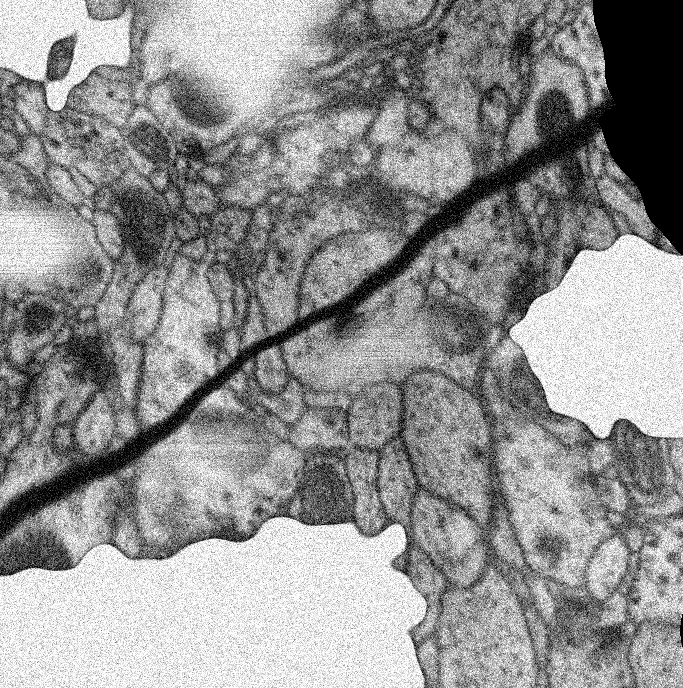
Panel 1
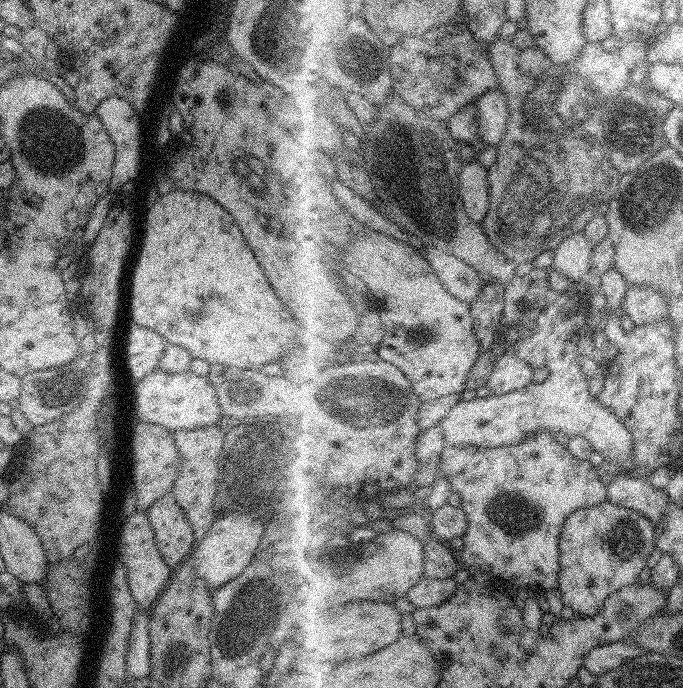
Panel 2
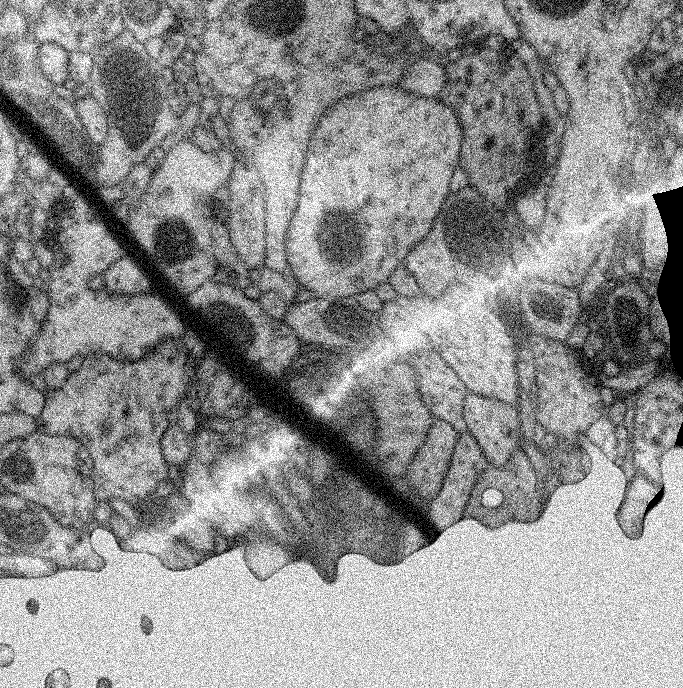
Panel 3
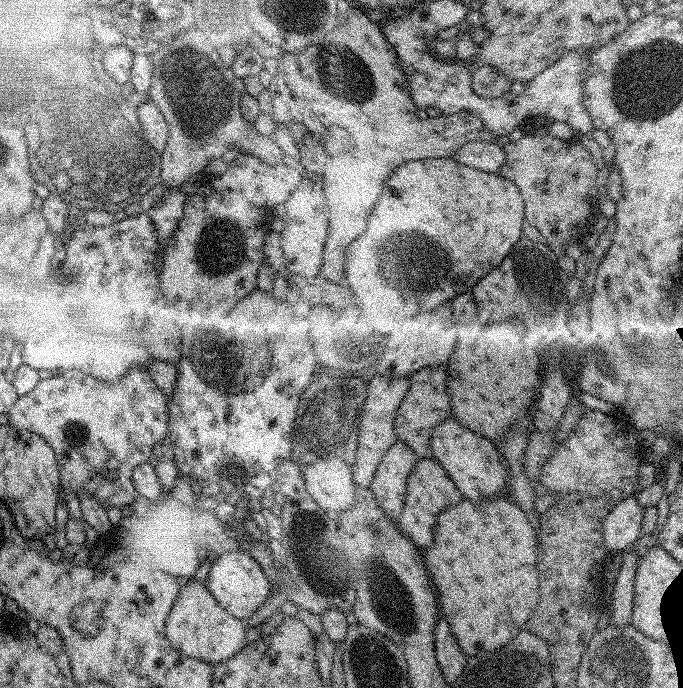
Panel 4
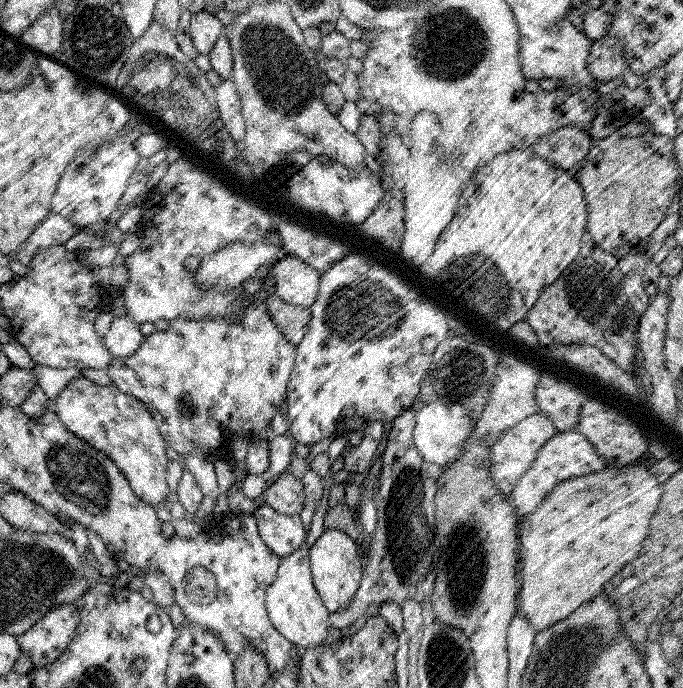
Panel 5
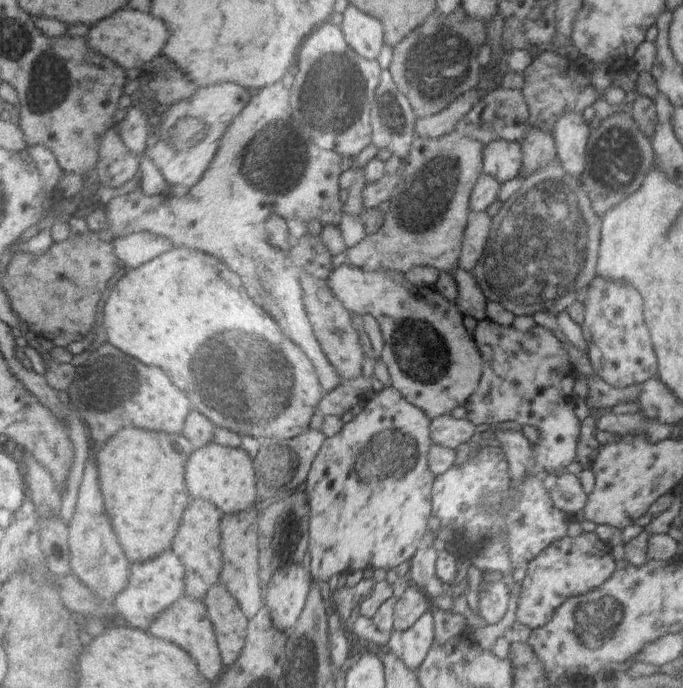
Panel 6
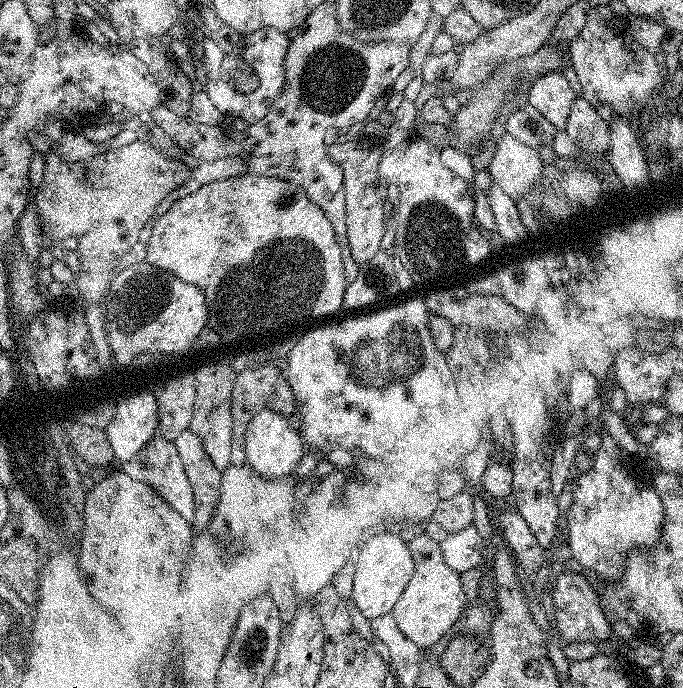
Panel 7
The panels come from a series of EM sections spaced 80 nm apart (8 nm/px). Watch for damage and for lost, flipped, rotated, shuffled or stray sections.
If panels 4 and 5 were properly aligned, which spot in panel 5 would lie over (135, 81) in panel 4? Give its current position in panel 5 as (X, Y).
(218, 57)

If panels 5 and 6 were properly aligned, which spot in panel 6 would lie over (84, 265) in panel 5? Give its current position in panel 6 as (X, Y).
(616, 426)

